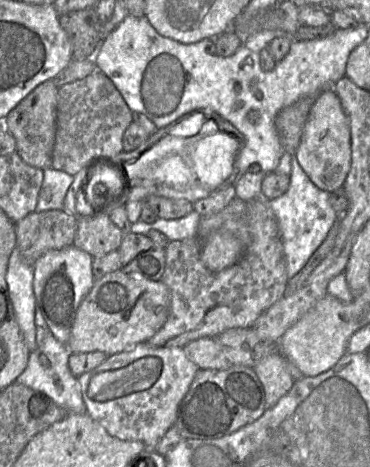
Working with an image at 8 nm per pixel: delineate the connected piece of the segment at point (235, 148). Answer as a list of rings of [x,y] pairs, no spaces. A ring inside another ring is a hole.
[[[195,110],[184,114],[166,127],[157,129],[135,150],[119,153],[118,158],[104,159],[96,166],[90,166],[86,173],[74,176],[74,181],[64,199],[64,211],[75,214],[78,217],[94,215],[93,202],[83,194],[83,184],[93,179],[98,183],[99,174],[105,167],[115,171],[116,177],[121,177],[120,170],[123,169],[123,177],[127,179],[131,187],[141,187],[148,191],[148,197],[162,196],[170,199],[184,199],[192,203],[206,198],[223,188],[234,185],[238,177],[237,155],[240,151],[242,140],[240,134],[227,134],[219,130],[218,126],[208,124],[210,120],[203,115],[200,130],[189,137],[179,137],[178,127],[191,116],[200,113]]]

